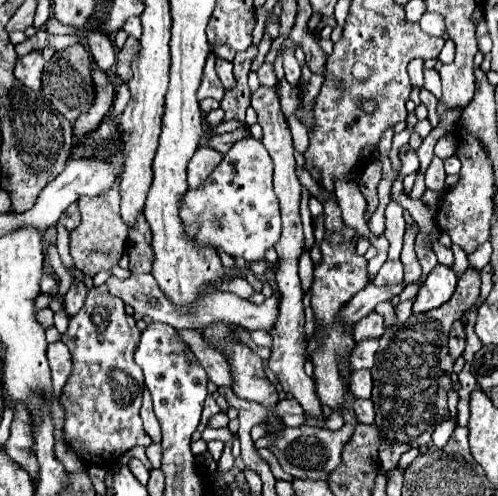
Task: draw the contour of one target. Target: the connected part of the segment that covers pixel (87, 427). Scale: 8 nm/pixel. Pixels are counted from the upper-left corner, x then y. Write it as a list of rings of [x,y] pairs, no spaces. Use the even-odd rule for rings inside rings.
[[[107,286],[89,290],[85,306],[69,318],[69,330],[61,336],[73,356],[71,376],[59,396],[65,410],[63,440],[89,462],[113,466],[133,446],[151,444],[139,416],[143,372],[133,360],[139,336],[135,318],[125,312],[123,300],[109,294]]]

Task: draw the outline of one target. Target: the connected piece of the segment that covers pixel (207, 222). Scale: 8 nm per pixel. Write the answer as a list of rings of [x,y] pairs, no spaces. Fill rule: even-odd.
[[[247,136],[231,146],[231,150],[223,156],[221,164],[213,170],[213,174],[199,186],[189,188],[181,200],[179,214],[183,218],[183,230],[189,240],[197,248],[213,248],[223,250],[233,258],[243,258],[247,262],[265,260],[265,252],[273,248],[281,236],[281,214],[279,214],[279,200],[273,192],[273,162],[267,154],[261,140]]]

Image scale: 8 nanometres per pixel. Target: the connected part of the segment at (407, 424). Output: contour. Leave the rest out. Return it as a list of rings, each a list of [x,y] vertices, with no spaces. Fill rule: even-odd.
[[[467,268],[457,282],[451,300],[435,310],[411,314],[405,324],[393,324],[379,338],[375,366],[371,368],[375,390],[375,426],[379,430],[379,462],[385,472],[393,470],[399,456],[411,448],[425,450],[431,444],[431,434],[437,424],[449,418],[447,392],[451,390],[451,374],[455,360],[449,354],[449,334],[453,322],[463,316],[479,298],[481,272]]]

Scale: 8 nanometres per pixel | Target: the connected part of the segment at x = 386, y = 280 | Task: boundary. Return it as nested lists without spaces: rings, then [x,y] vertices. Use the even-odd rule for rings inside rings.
[[[387,260],[379,274],[375,276],[375,286],[391,286],[391,284],[403,284],[403,264],[401,260]]]

